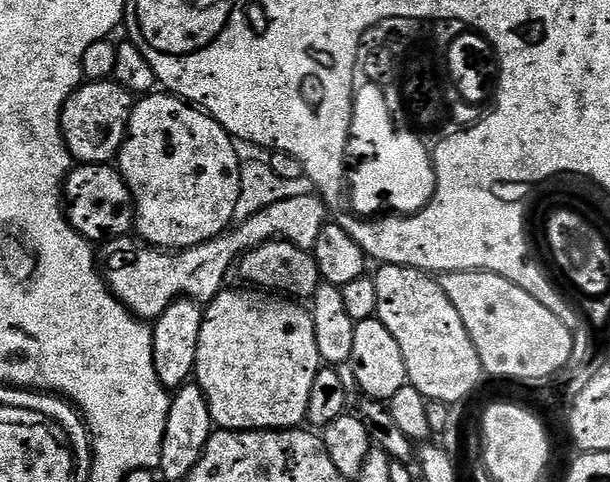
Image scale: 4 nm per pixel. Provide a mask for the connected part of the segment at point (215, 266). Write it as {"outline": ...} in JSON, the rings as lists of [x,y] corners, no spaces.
{"outline":[[[321,195],[291,197],[268,205],[207,243],[189,247],[187,251],[175,253],[161,247],[143,245],[134,237],[112,239],[101,244],[100,267],[112,294],[139,319],[153,321],[175,299],[185,297],[203,305],[211,303],[223,291],[225,283],[222,282],[236,261],[241,260],[246,252],[255,251],[261,243],[281,241],[301,251],[313,252],[316,237],[320,237],[320,229],[324,229],[327,222],[326,200]]]}

